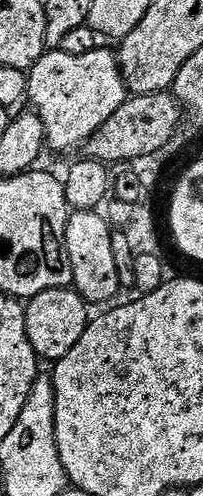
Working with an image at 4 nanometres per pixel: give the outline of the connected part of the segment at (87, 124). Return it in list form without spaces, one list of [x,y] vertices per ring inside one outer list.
[[[108,46],[91,49],[85,53],[76,52],[73,59],[73,99],[64,94],[64,81],[67,77],[65,57],[70,50],[50,48],[27,72],[26,100],[35,107],[54,100],[54,107],[42,112],[46,140],[50,150],[67,151],[86,144],[111,119],[119,107],[126,104],[129,92],[118,67],[118,54]]]

